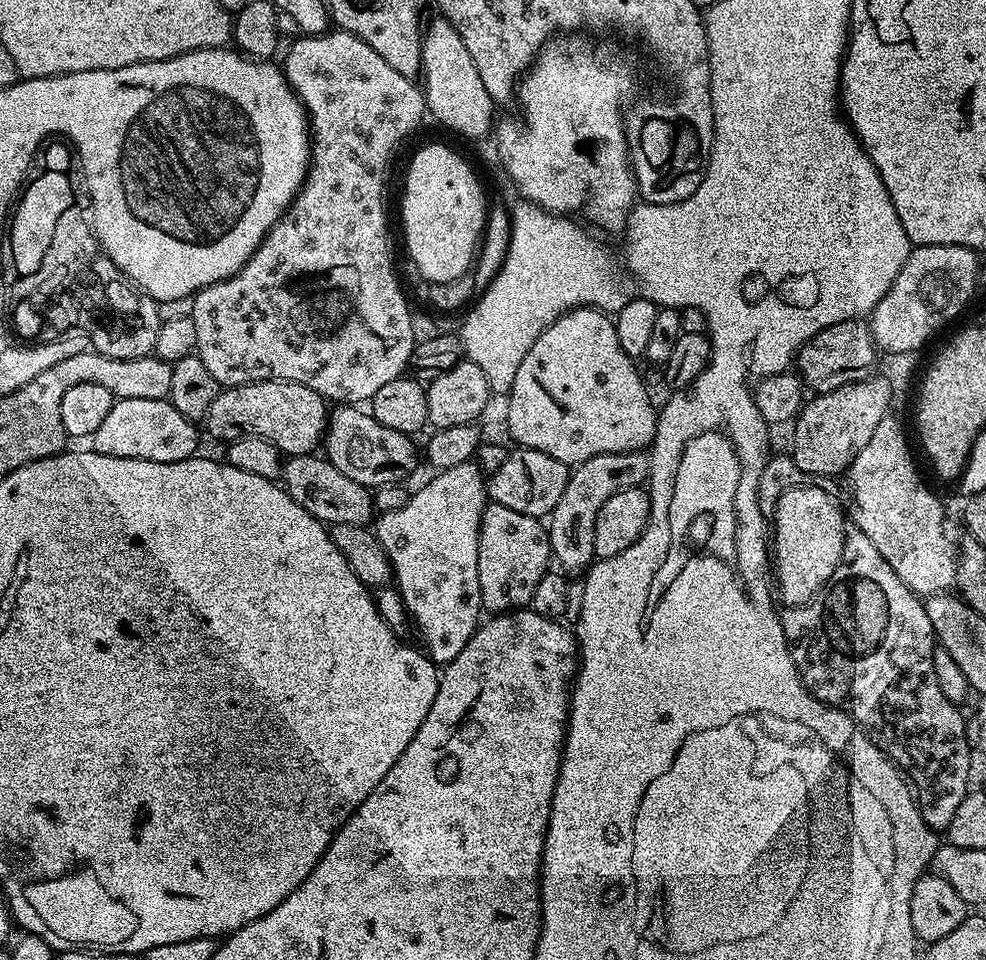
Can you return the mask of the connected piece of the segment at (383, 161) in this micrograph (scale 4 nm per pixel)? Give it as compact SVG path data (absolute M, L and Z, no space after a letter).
M329 30L320 33L319 36L310 36L307 34L299 37L301 40L296 40L288 48L288 53L284 56L284 64L282 63L282 71L288 79L288 85L296 91L296 97L304 104L304 111L308 113L308 123L310 125L310 143L312 146L312 158L308 165L308 174L304 178L304 184L300 187L300 191L292 199L292 205L288 207L282 215L280 221L276 223L271 230L264 236L264 241L258 246L258 250L254 255L247 260L242 266L242 270L238 270L235 276L218 281L217 284L211 284L200 289L194 296L194 310L191 318L194 322L194 330L198 333L198 342L196 343L195 355L199 356L200 360L205 364L206 370L210 370L210 374L214 374L216 381L224 388L233 388L239 384L248 384L250 382L262 382L263 380L285 380L291 384L301 384L302 386L310 386L310 390L314 390L319 396L323 396L325 401L335 402L340 406L360 406L371 401L374 394L378 394L378 390L382 390L382 386L386 386L386 382L394 382L401 379L405 375L404 367L409 367L412 359L412 350L418 343L418 335L416 336L416 328L412 325L412 312L408 309L408 300L404 297L405 289L402 287L401 277L398 275L397 265L392 265L392 248L388 245L388 216L384 213L384 179L388 176L388 159L392 156L392 151L415 130L420 124L420 119L426 116L426 105L424 103L424 94L421 85L417 83L411 76L403 76L398 74L398 70L394 70L394 66L390 66L390 62L386 62L376 51L374 46L370 46L366 42L362 42L362 38L358 38L352 32L342 32L339 30Z

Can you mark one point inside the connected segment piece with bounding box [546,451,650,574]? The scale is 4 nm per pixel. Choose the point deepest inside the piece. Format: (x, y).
(590, 484)

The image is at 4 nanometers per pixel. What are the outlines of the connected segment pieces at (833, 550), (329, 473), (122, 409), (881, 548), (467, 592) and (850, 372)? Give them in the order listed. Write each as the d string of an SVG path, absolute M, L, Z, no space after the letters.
M814 484L788 488L773 505L772 566L778 578L778 596L785 607L811 603L818 589L825 584L838 564L843 548L843 527L846 523L841 505L826 502L828 496Z
M323 455L290 456L282 464L282 484L288 489L290 498L294 498L314 518L323 520L325 525L349 524L350 526L368 526L374 520L374 496L369 489L358 482L346 478Z
M126 398L117 400L116 405L106 414L102 426L94 430L90 437L91 451L107 456L117 456L118 458L134 458L135 460L149 460L150 462L182 462L193 459L197 455L196 443L200 436L196 433L197 425L193 421L187 420L178 410L174 410L171 400L165 398L155 400L154 398Z
M889 414L882 418L882 422L878 422L878 430L874 430L874 438L870 438L870 442L866 442L866 446L862 446L862 450L858 450L856 457L850 462L850 466L842 473L842 481L844 480L844 492L848 495L848 508L846 504L846 516L851 523L858 526L858 530L862 530L862 534L866 534L866 538L870 538L870 542L874 542L874 547L878 549L878 554L882 554L882 558L886 558L886 562L890 562L890 566L894 570L894 574L898 574L898 578L902 578L902 582L906 582L906 586L911 592L915 592L921 598L927 598L937 594L944 594L949 591L956 583L956 562L958 559L958 540L952 537L952 528L948 525L948 516L944 513L944 504L924 485L924 480L920 477L920 472L916 469L916 464L912 461L912 452L908 449L908 436L904 433L904 428L894 418L895 415Z
M469 462L462 466L450 466L445 472L437 471L433 480L428 480L417 492L408 497L406 506L398 510L380 512L374 520L374 531L382 550L392 563L394 586L402 594L402 602L408 607L411 623L420 630L423 651L429 660L440 666L447 666L462 646L470 642L481 623L482 605L478 586L478 542L480 523L486 505L489 503L485 477Z
M863 319L847 320L826 326L826 330L804 343L796 353L794 368L805 385L813 393L819 394L838 390L838 386L846 386L873 375L877 371L876 356L878 357L878 349L872 341L872 332L867 323Z

